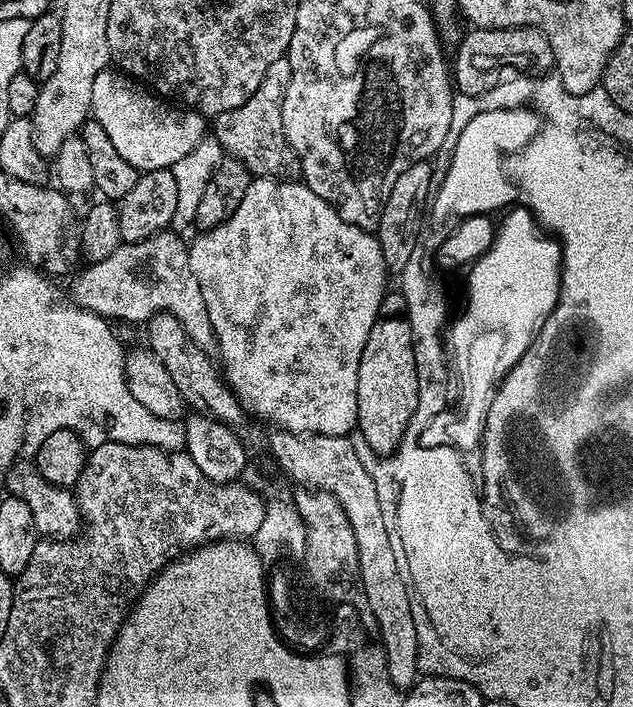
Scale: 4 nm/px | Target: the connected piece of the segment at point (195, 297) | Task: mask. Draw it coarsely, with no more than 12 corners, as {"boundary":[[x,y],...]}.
{"boundary":[[172,230],[73,275],[70,299],[116,320],[173,316],[203,352],[214,326]]}

